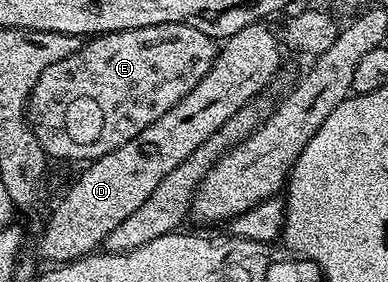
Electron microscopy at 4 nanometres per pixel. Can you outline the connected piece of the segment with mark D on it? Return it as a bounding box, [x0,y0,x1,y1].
[40,22,282,265]

